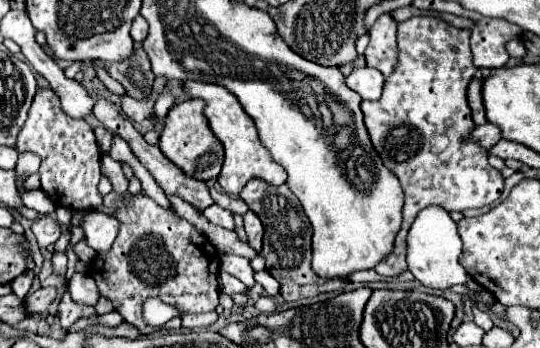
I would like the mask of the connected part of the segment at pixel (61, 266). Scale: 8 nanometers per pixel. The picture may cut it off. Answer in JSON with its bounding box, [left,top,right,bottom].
[52,252,66,278]

